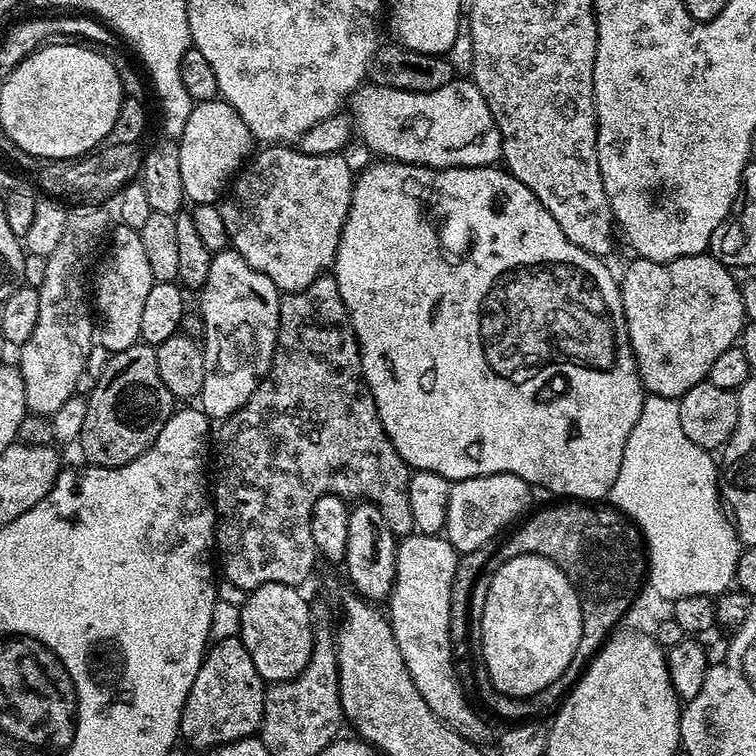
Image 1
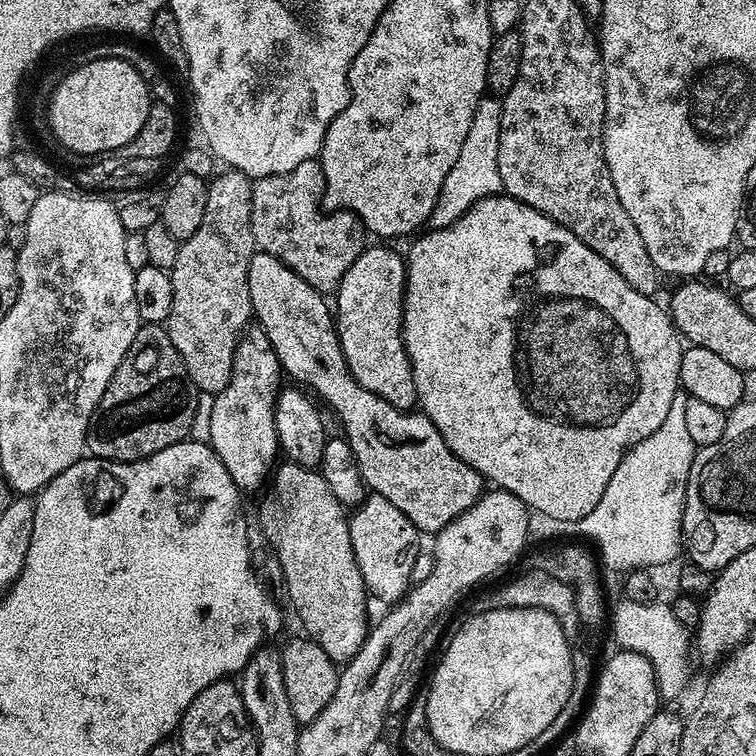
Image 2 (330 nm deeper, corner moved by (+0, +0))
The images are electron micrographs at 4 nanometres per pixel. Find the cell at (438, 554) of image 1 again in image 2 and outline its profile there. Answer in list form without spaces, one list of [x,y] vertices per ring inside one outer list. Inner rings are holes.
[[[375,494],[365,495],[353,512],[356,513],[351,513],[348,529],[358,570],[362,570],[364,587],[384,606],[395,606],[407,596],[413,583],[412,571],[416,568],[422,533],[416,529],[414,522],[410,522],[410,518],[406,518],[406,514],[402,514],[402,510],[398,510],[398,506]]]

